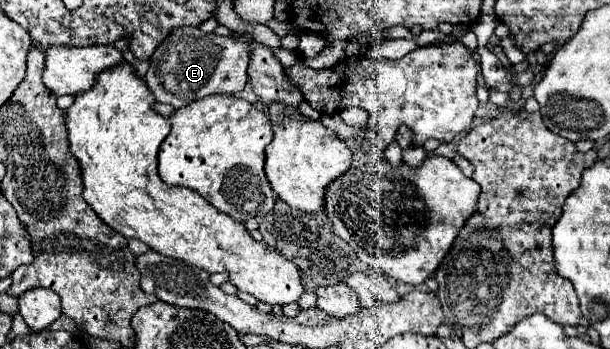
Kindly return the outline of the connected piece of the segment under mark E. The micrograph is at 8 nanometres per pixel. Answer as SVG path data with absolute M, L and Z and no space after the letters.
M176 27L150 57L150 69L144 81L156 101L170 103L174 109L212 93L238 95L248 83L246 71L252 57L252 43L254 39L246 33L232 31L228 37L218 37L214 33L204 33L198 27Z

